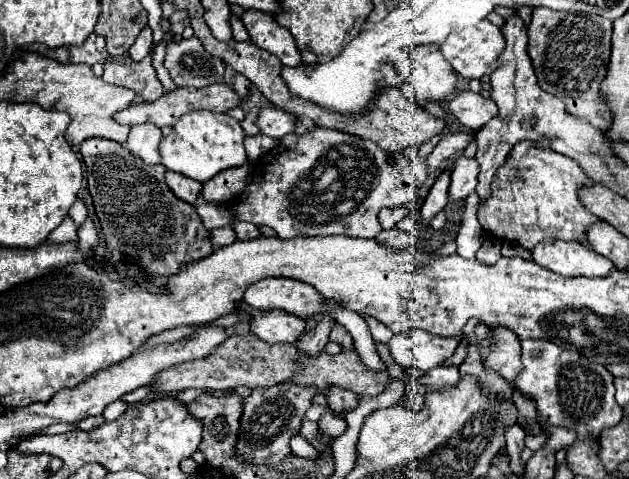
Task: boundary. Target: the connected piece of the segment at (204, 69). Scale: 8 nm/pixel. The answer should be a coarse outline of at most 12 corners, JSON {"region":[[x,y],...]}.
{"region":[[196,37],[170,43],[164,65],[178,87],[222,83],[224,61]]}

